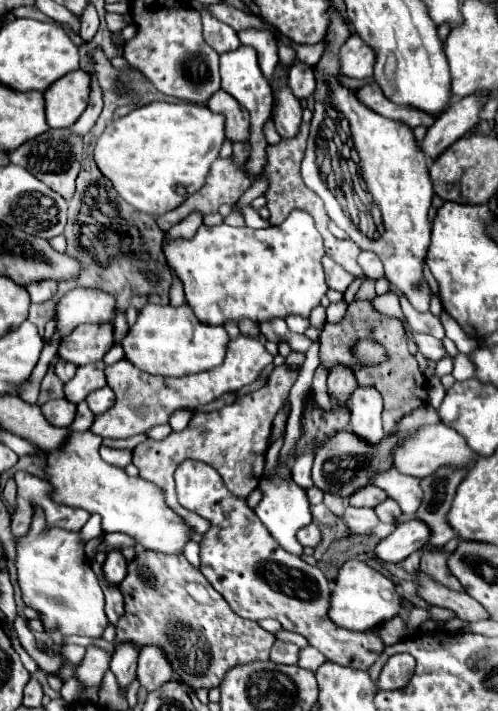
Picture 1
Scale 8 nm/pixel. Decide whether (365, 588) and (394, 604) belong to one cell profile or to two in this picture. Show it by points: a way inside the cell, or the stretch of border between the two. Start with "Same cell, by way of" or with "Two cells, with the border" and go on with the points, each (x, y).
Same cell, by way of (385, 604)

